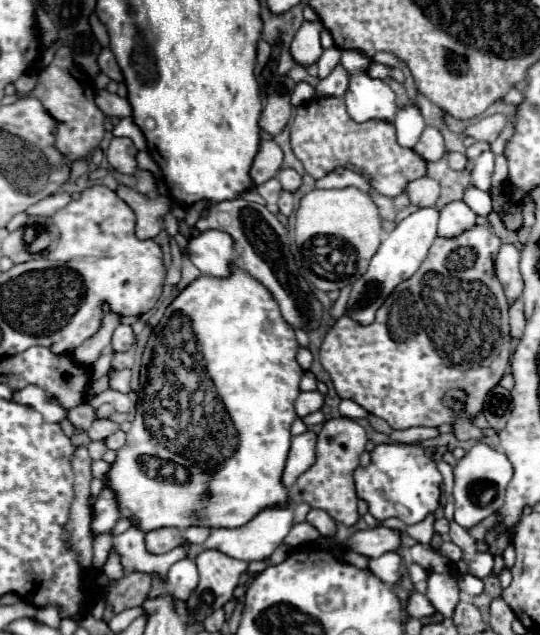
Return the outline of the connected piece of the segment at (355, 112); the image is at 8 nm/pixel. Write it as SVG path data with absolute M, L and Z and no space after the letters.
M342 51L340 63L344 67L352 67L350 69L350 87L344 95L344 103L348 107L350 117L356 123L364 123L370 119L392 123L398 113L396 95L386 81L370 79L368 75L364 75L362 69L370 61L372 61L370 57L366 57L358 51Z

